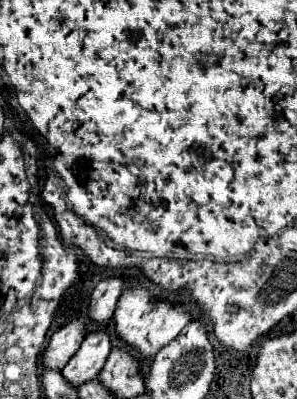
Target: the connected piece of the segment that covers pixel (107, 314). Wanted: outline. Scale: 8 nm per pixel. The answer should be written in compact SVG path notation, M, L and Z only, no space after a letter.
M107 278L97 284L97 288L91 294L91 302L89 302L91 322L95 322L97 326L103 326L113 318L117 298L121 294L121 286L123 286L121 278Z

